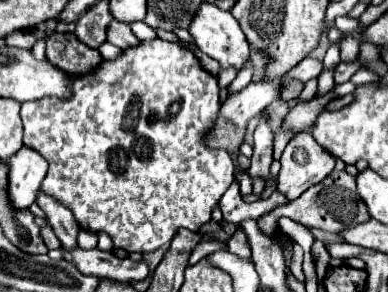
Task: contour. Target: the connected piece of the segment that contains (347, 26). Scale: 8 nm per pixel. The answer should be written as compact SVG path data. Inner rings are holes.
M340 16L335 19L335 27L338 28L341 33L342 37L337 43L348 36L352 36L354 30L359 26L359 20L350 18L348 16Z

